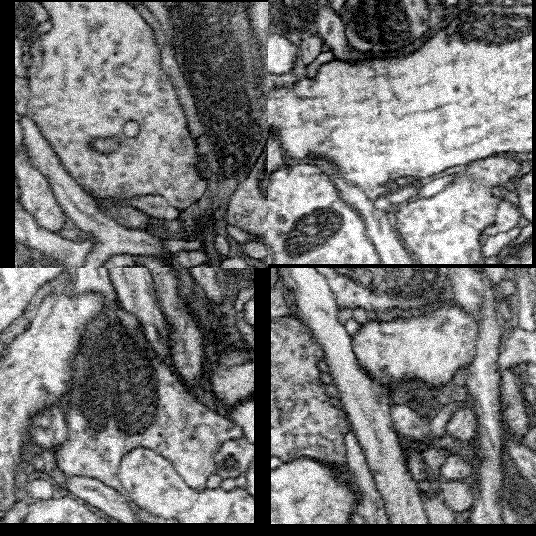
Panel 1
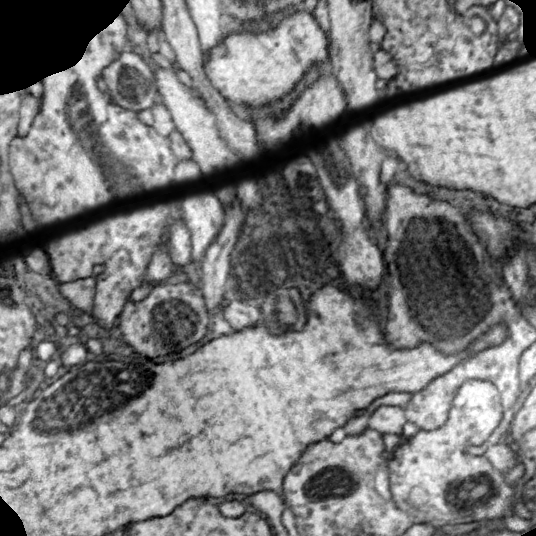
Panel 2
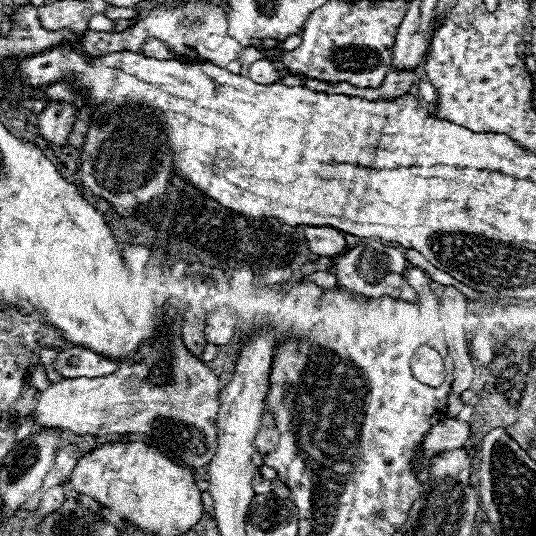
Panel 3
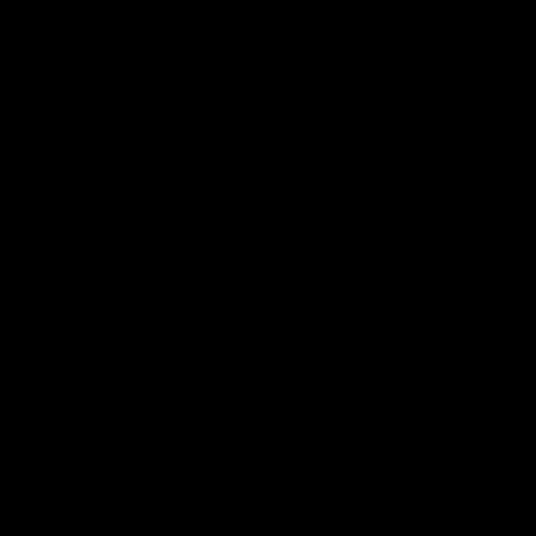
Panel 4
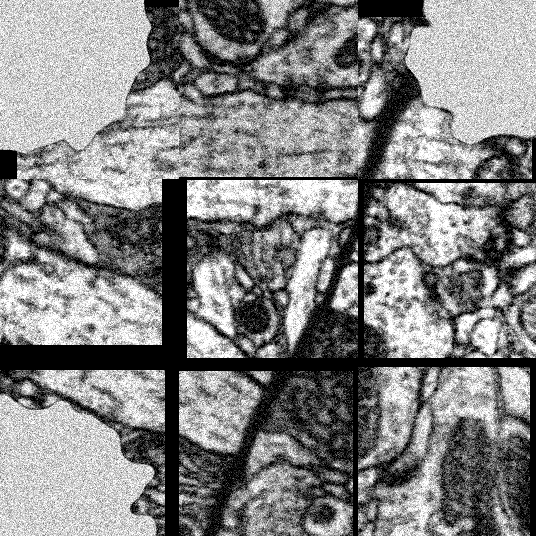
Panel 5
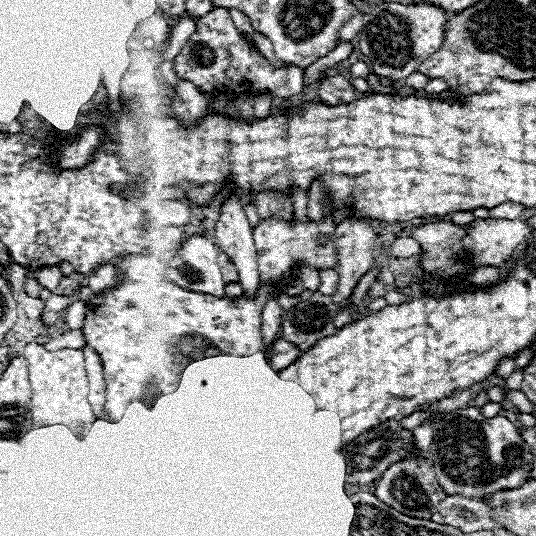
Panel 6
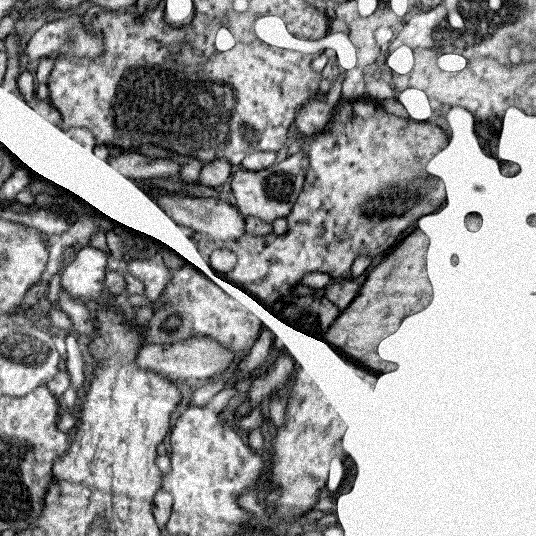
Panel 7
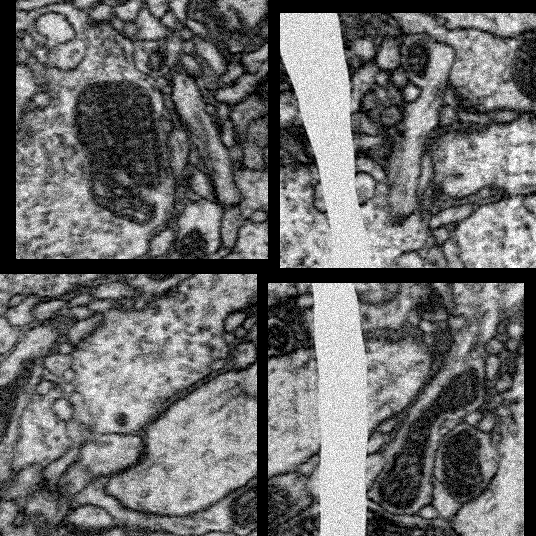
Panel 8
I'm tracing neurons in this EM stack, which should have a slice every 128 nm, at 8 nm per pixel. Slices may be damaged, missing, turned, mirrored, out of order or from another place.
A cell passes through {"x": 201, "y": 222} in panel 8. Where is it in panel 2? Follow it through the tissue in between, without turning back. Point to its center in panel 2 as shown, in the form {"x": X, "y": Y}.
{"x": 203, "y": 216}

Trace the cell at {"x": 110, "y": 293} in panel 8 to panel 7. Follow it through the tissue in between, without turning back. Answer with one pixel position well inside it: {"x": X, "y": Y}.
{"x": 314, "y": 115}

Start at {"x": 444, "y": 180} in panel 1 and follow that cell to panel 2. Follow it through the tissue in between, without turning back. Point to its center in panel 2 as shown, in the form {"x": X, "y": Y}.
{"x": 232, "y": 509}

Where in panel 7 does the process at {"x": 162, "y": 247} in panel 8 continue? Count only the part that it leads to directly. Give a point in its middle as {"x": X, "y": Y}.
{"x": 263, "y": 159}

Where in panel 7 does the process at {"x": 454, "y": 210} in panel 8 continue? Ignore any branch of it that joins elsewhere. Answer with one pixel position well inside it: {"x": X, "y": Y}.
{"x": 203, "y": 396}

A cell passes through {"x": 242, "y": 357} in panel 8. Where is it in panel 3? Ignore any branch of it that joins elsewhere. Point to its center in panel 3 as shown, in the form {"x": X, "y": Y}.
{"x": 221, "y": 329}

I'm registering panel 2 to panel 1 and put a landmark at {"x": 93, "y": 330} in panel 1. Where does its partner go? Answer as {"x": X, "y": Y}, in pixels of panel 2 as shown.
{"x": 438, "y": 234}

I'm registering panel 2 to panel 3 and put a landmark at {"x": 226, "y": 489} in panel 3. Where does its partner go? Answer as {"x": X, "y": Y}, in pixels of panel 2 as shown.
{"x": 178, "y": 90}

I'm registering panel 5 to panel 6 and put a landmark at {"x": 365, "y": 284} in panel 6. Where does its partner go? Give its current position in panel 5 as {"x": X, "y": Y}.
{"x": 197, "y": 286}

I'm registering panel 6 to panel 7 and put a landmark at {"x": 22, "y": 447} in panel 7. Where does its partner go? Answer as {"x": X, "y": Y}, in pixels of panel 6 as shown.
{"x": 478, "y": 58}

